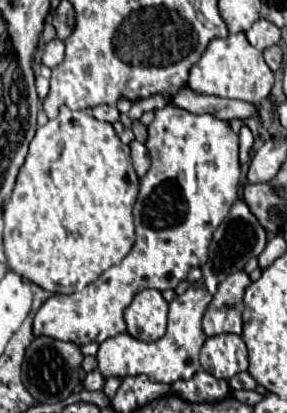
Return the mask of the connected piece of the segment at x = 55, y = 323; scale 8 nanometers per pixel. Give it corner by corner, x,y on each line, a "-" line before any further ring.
168,103
164,109
156,109
144,145
152,165
140,179
140,193
134,203
136,243
132,251
84,291
52,295
34,317
34,335
48,335
80,347
102,343
126,331
124,309
134,295
144,289
176,289
192,267
208,261
212,235
238,199
238,135
214,115
194,115

